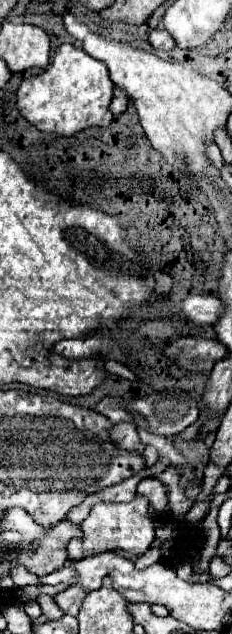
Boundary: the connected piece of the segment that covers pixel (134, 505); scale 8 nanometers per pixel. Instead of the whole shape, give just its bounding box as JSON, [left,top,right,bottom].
[69,495,155,559]

